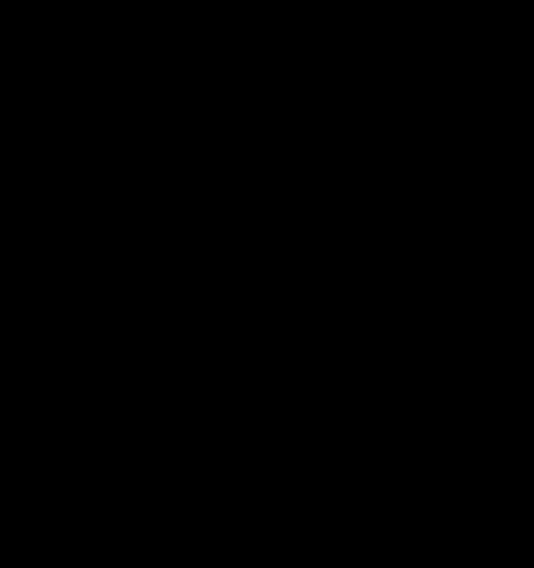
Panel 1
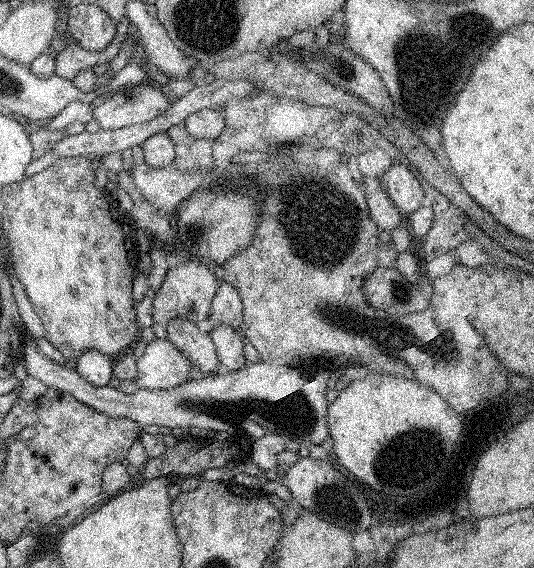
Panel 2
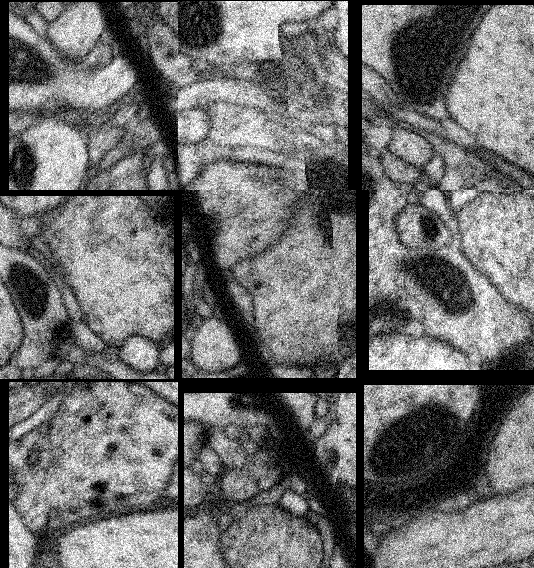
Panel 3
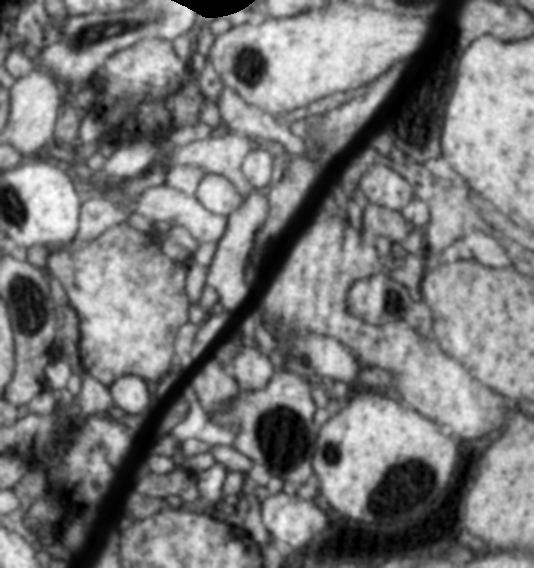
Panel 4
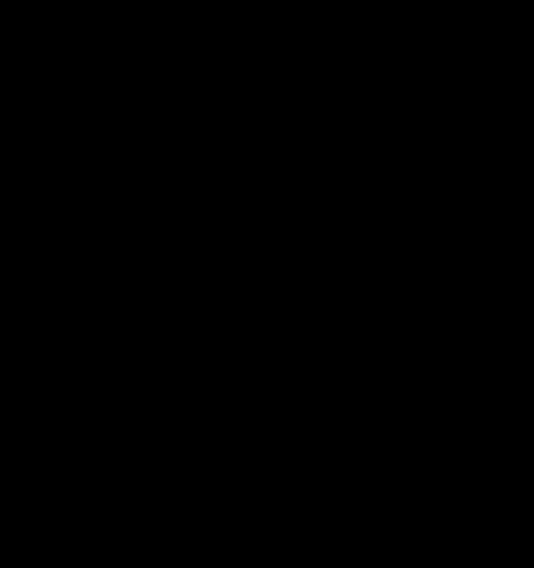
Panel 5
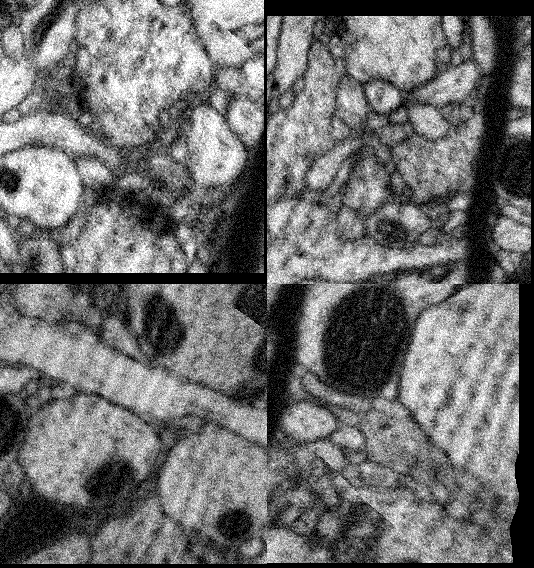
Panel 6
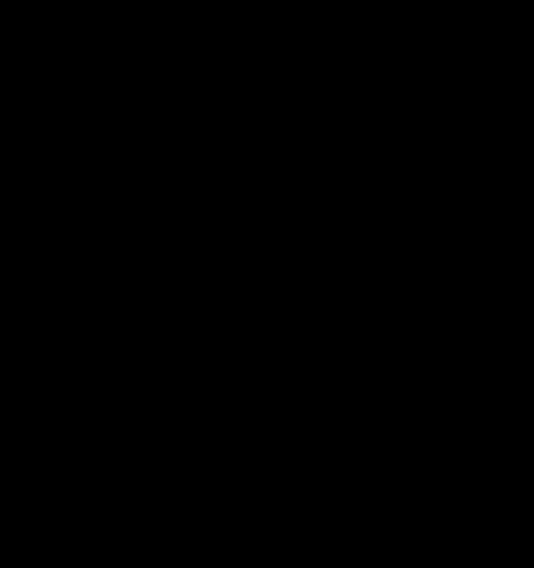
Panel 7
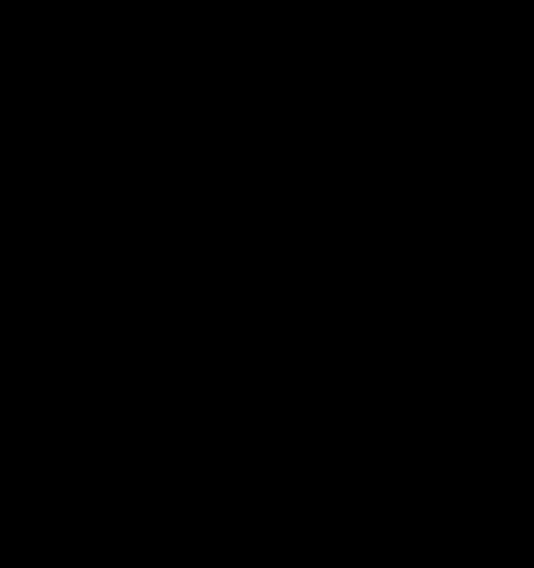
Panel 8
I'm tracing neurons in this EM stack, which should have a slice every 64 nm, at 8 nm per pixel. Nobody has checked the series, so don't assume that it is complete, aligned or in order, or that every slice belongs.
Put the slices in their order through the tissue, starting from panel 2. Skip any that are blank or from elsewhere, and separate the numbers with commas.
2, 3, 4, 6

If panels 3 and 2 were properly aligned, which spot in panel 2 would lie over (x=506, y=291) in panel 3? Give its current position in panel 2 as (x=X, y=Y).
(x=494, y=352)

